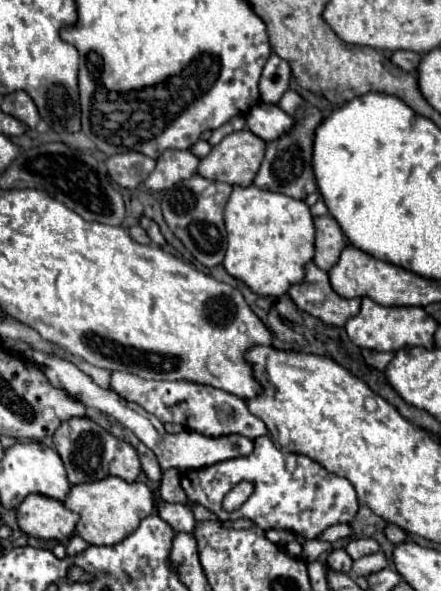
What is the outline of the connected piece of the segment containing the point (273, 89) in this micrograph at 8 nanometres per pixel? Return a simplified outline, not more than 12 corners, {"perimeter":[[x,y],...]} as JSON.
{"perimeter":[[277,53],[267,59],[259,93],[277,105],[289,89],[291,69]]}

